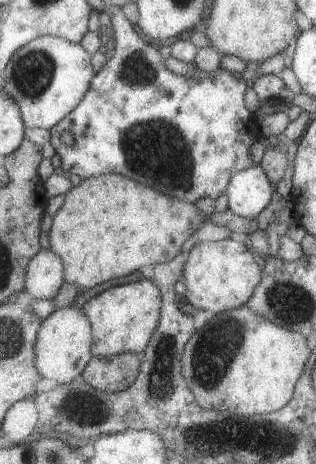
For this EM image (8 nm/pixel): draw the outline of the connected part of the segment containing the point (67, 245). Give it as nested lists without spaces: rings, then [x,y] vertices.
[[[109,173],[98,177],[89,177],[88,179],[84,179],[76,187],[73,187],[71,192],[68,192],[65,195],[63,206],[53,217],[53,225],[49,230],[49,248],[53,249],[64,260],[64,265],[66,266],[66,282],[75,284],[83,290],[87,290],[88,288],[97,286],[97,284],[101,284],[101,282],[107,282],[107,280],[113,280],[113,278],[123,278],[123,276],[129,276],[131,272],[137,272],[137,270],[139,270],[139,268],[143,268],[143,266],[156,266],[159,263],[173,260],[179,253],[181,253],[183,244],[185,244],[187,240],[190,240],[191,236],[199,230],[199,226],[205,224],[205,222],[211,222],[217,226],[225,226],[225,228],[229,228],[232,232],[243,232],[245,234],[250,234],[258,228],[254,219],[244,219],[243,217],[235,216],[227,208],[224,211],[213,210],[210,216],[204,216],[199,211],[199,208],[195,206],[195,203],[180,201],[179,199],[173,198],[168,194],[163,194],[158,190],[153,190],[150,186],[145,186],[140,182],[135,182],[135,180],[129,180],[129,178],[123,176],[122,174]]]

